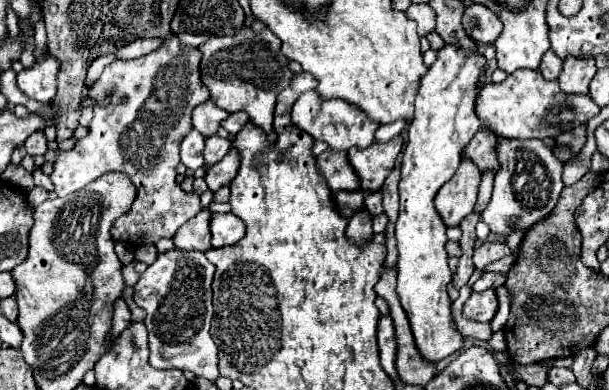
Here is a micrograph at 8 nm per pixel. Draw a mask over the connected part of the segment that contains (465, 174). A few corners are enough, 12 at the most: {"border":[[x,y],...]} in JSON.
{"border":[[462,160],[434,204],[448,228],[474,210],[478,168]]}

